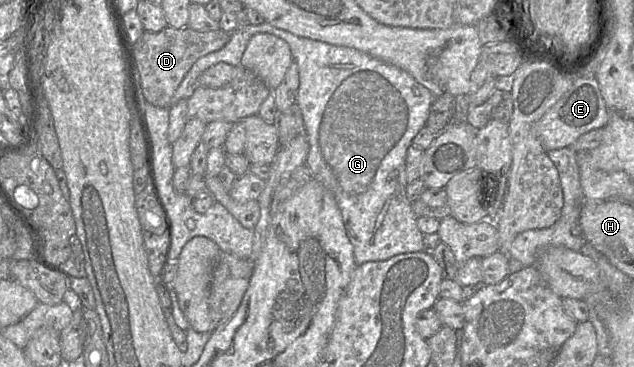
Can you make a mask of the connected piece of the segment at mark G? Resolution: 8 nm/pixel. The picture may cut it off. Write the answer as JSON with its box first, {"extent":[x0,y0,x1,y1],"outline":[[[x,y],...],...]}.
{"extent":[173,22,436,264],"outline":[[[268,22],[249,24],[233,31],[223,48],[196,60],[176,89],[173,103],[188,99],[199,85],[199,76],[209,67],[219,62],[239,65],[249,40],[257,33],[273,34],[286,41],[293,60],[298,65],[299,87],[295,103],[301,110],[309,142],[306,165],[312,177],[333,193],[354,248],[356,264],[383,261],[398,254],[423,251],[424,234],[417,226],[418,217],[406,195],[408,182],[405,160],[412,140],[426,125],[430,106],[436,96],[406,71],[357,49],[300,37]]]}

